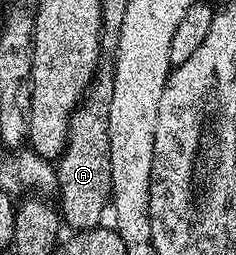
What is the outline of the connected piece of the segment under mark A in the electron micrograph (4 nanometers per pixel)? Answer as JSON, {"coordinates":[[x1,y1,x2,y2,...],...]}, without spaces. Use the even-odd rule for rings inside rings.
{"coordinates":[[109,65,98,66,84,99,77,104,73,116,69,118,69,136,65,151,56,160,57,191,61,195,59,214,66,228,74,232,87,231,102,222,101,214,106,214,107,200,111,195,111,161,109,160,109,98,113,92,113,68]]}

